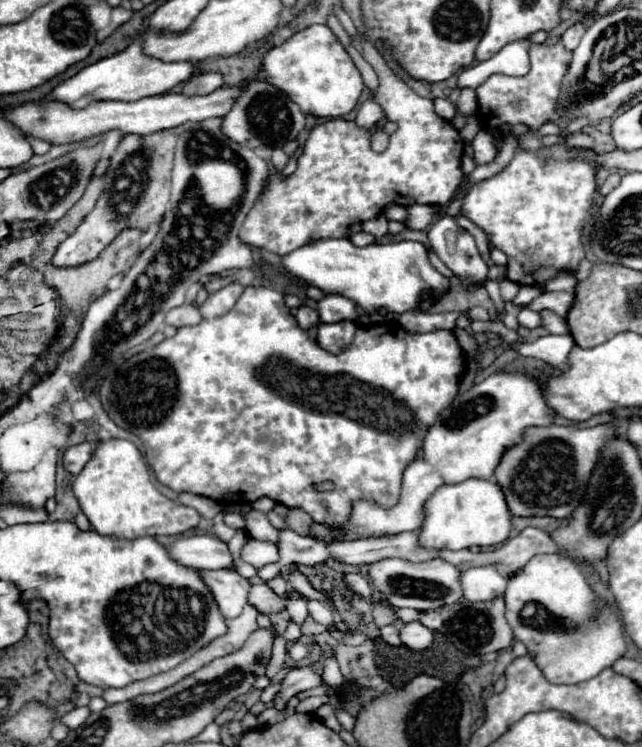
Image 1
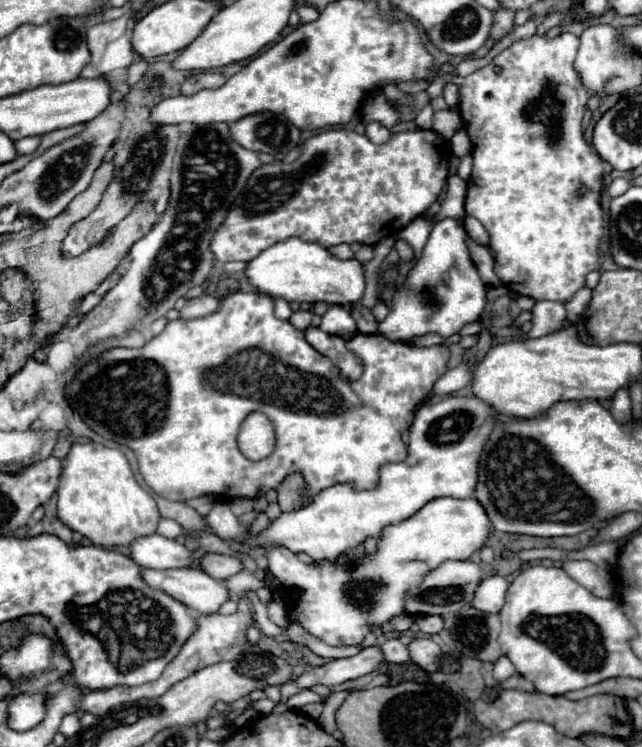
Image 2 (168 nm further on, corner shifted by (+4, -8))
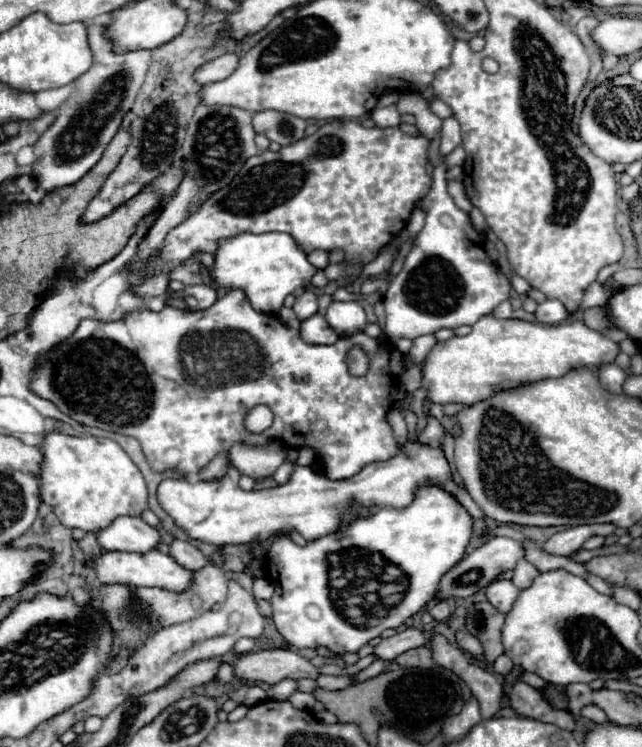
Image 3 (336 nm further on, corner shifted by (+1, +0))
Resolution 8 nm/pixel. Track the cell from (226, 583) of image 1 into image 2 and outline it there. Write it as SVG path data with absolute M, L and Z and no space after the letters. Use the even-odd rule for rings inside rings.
M194 566L170 570L142 568L142 580L150 588L170 594L174 600L200 614L214 614L228 600L228 590L222 586L222 582L210 578L206 572Z

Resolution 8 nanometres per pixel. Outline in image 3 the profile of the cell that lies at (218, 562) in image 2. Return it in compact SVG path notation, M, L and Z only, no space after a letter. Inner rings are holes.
M173 540L171 544L171 552L169 552L181 566L189 568L189 570L201 570L209 564L209 558L199 550L195 548L193 544L189 542L183 542L183 540Z

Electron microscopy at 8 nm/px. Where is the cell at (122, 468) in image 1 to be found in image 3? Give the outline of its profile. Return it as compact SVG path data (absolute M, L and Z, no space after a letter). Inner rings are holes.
M51 432L45 436L43 454L45 454L45 464L41 470L41 500L53 508L59 522L67 528L81 528L83 532L99 532L105 526L109 526L115 518L139 516L149 506L147 484L139 468L125 454L125 450L109 438L65 436L59 432Z

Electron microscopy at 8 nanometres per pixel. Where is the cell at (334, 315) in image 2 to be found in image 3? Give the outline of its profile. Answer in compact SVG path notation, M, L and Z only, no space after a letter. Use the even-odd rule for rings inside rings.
M331 302L325 314L329 326L337 330L339 336L351 336L355 332L363 332L367 326L365 310L359 302Z

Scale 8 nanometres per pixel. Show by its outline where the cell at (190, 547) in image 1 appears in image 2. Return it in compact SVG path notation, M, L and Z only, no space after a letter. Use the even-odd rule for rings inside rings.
M150 534L136 538L128 546L128 556L142 568L166 570L166 568L184 568L192 566L194 558L192 552L178 544L176 540L164 538L160 534Z

